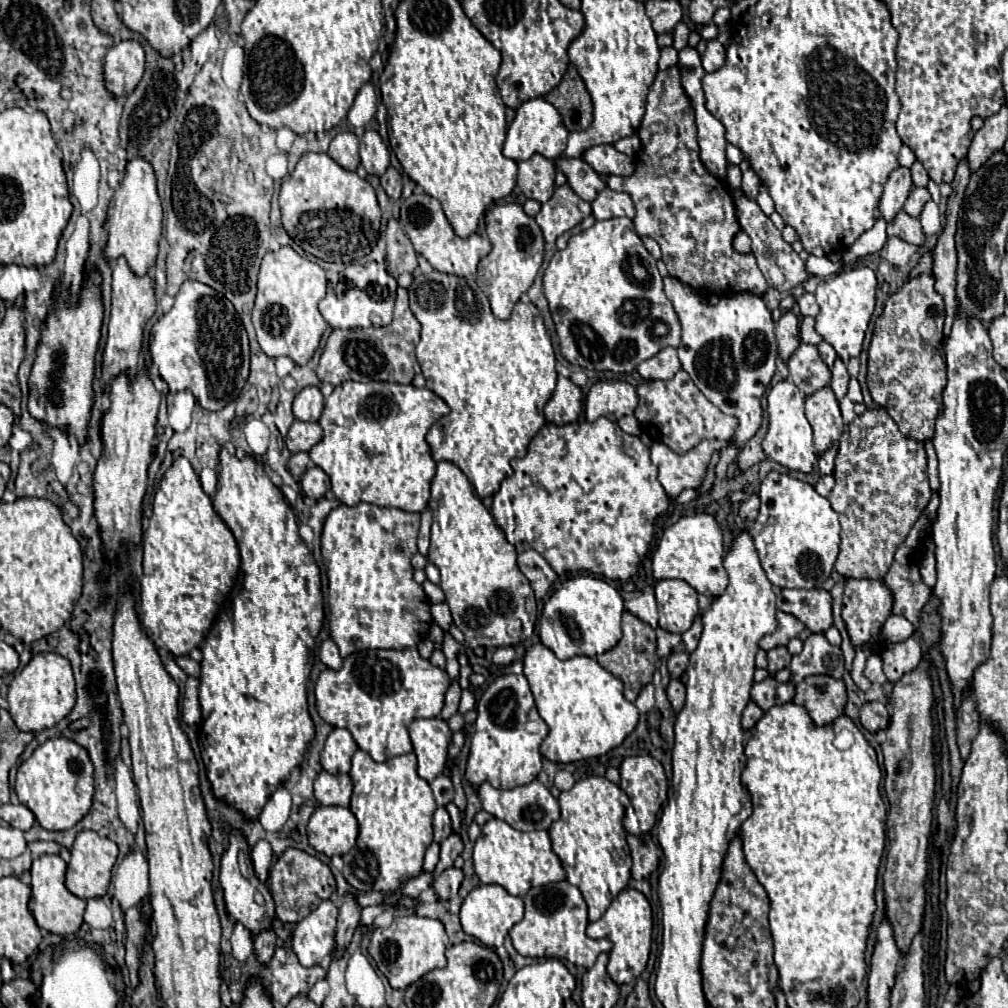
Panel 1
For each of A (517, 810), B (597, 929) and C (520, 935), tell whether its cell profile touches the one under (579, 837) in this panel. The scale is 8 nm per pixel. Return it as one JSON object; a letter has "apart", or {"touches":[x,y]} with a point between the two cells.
{"A":{"touches":[560,813]},"B":{"touches":[609,906]},"C":{"touches":[582,896]}}

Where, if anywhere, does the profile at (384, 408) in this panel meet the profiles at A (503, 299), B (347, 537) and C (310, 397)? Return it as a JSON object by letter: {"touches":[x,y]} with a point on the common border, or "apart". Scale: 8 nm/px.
{"A":"apart","B":{"touches":[379,505]},"C":{"touches":[322,409]}}

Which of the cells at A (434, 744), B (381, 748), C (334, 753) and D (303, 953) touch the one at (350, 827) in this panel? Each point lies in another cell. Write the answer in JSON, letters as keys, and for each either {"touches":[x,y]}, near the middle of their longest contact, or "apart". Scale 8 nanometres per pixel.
{"A":"apart","B":"apart","C":"apart","D":"apart"}

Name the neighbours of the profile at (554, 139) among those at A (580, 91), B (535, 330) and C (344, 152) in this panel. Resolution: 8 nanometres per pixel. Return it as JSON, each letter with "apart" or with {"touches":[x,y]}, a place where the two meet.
{"A":{"touches":[558,112]},"B":"apart","C":"apart"}

